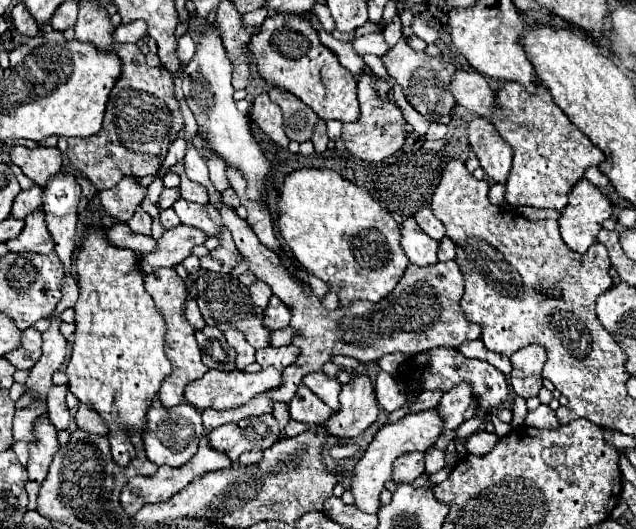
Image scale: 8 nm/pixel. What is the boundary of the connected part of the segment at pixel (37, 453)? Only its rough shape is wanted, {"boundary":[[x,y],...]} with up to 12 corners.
{"boundary":[[48,413],[34,423],[28,443],[28,509],[36,509],[40,485],[54,453],[58,431]]}

